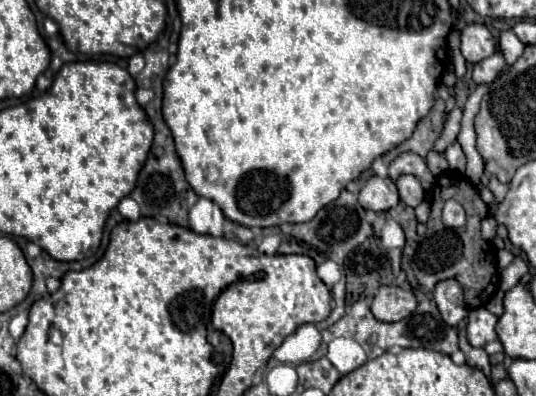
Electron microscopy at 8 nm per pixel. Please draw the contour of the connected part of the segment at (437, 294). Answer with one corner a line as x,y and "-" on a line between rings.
450,278
450,280
438,282
432,294
446,324
456,326
462,318
468,316
468,308
464,304
464,290
458,284
458,280

